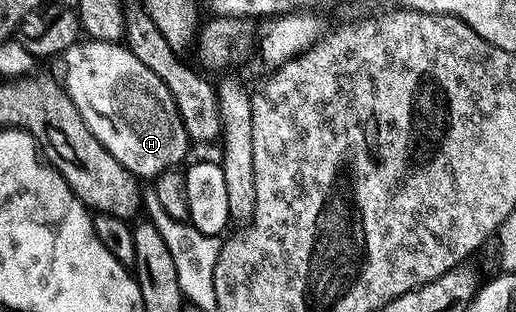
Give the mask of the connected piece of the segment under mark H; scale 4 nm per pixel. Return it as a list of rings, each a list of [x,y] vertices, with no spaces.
[[[86,38],[70,45],[61,54],[60,61],[65,65],[62,85],[72,98],[73,105],[80,111],[84,124],[125,169],[137,179],[152,180],[155,176],[181,165],[179,163],[188,152],[190,139],[179,108],[164,80],[157,77],[140,58],[136,58],[130,48],[115,41]]]

